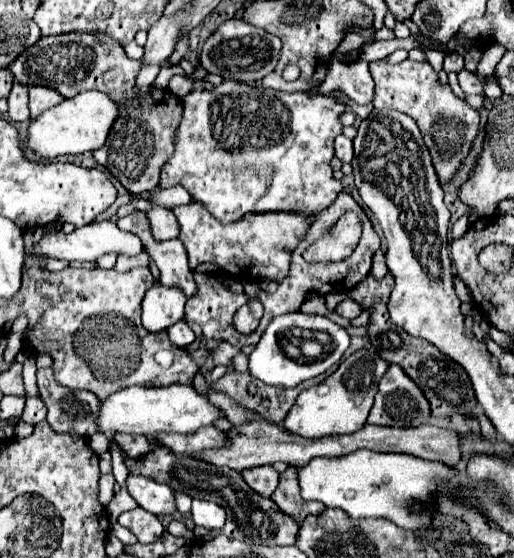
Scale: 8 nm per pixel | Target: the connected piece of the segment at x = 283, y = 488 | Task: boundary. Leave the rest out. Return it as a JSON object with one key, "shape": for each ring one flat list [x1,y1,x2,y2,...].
{"shape":[[289,466,279,480,277,490,273,492,271,500,289,516,293,516,297,522,311,514,311,502,301,498,301,488,297,480,297,468]]}

